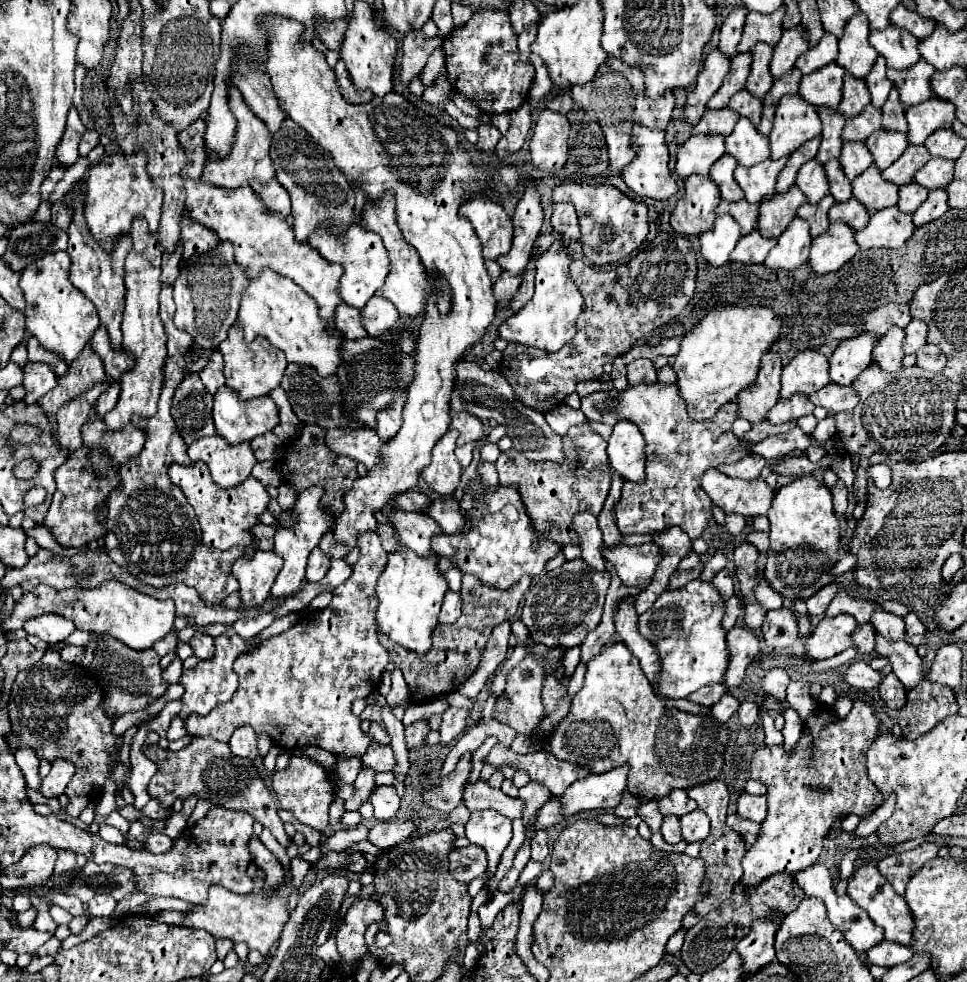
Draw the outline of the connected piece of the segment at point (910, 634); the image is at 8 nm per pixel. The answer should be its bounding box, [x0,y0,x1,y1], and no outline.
[903,613,927,647]

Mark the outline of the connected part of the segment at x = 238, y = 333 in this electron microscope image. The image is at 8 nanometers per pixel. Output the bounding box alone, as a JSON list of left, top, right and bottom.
[217,323,287,399]

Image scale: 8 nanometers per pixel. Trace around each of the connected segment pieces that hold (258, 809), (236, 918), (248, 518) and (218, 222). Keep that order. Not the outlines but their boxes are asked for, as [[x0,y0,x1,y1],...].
[[141,737,291,847],[181,883,291,955],[169,461,271,555],[185,181,341,315]]

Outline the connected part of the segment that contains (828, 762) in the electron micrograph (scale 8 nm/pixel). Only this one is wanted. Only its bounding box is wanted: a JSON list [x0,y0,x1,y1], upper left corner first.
[739,701,883,887]

